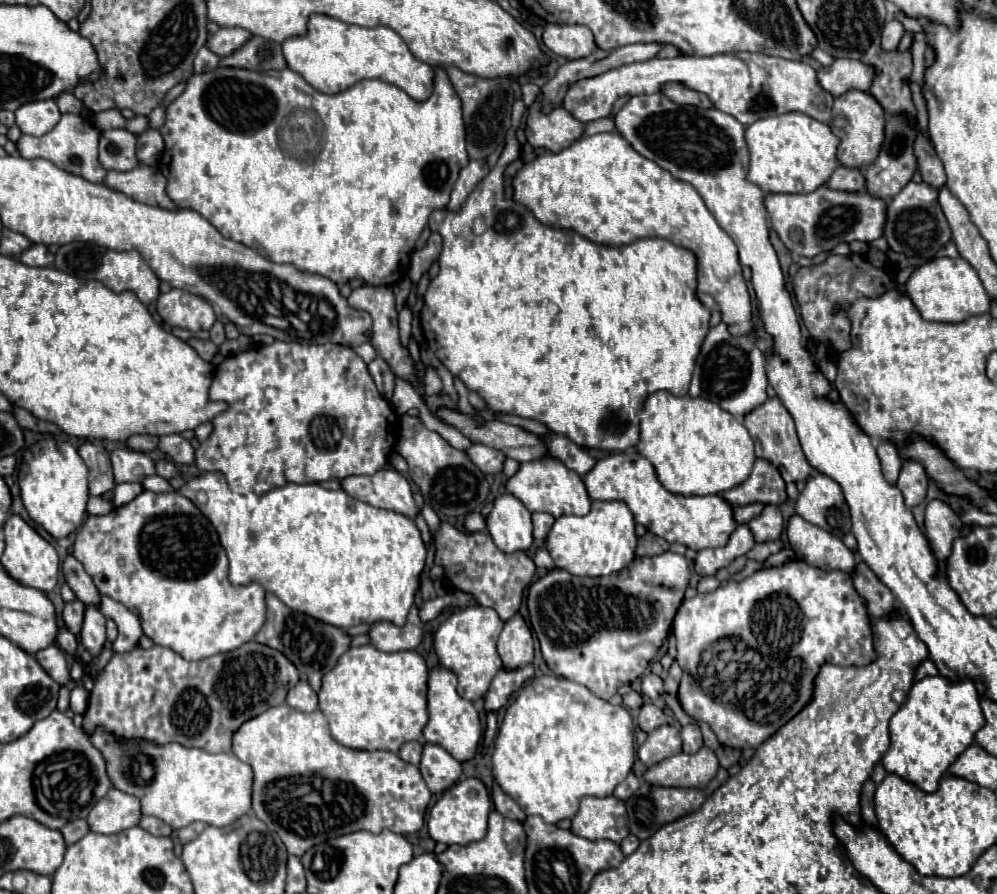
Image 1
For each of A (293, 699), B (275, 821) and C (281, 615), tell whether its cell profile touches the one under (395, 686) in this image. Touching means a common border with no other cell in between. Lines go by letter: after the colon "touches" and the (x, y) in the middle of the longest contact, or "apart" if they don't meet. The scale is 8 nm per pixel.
A: touches (318, 700)
B: touches (348, 746)
C: touches (332, 668)

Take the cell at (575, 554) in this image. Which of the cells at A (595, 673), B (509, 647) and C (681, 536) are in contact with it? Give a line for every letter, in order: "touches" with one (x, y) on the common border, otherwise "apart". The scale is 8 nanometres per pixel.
A: touches (593, 576)
B: apart
C: touches (620, 501)

